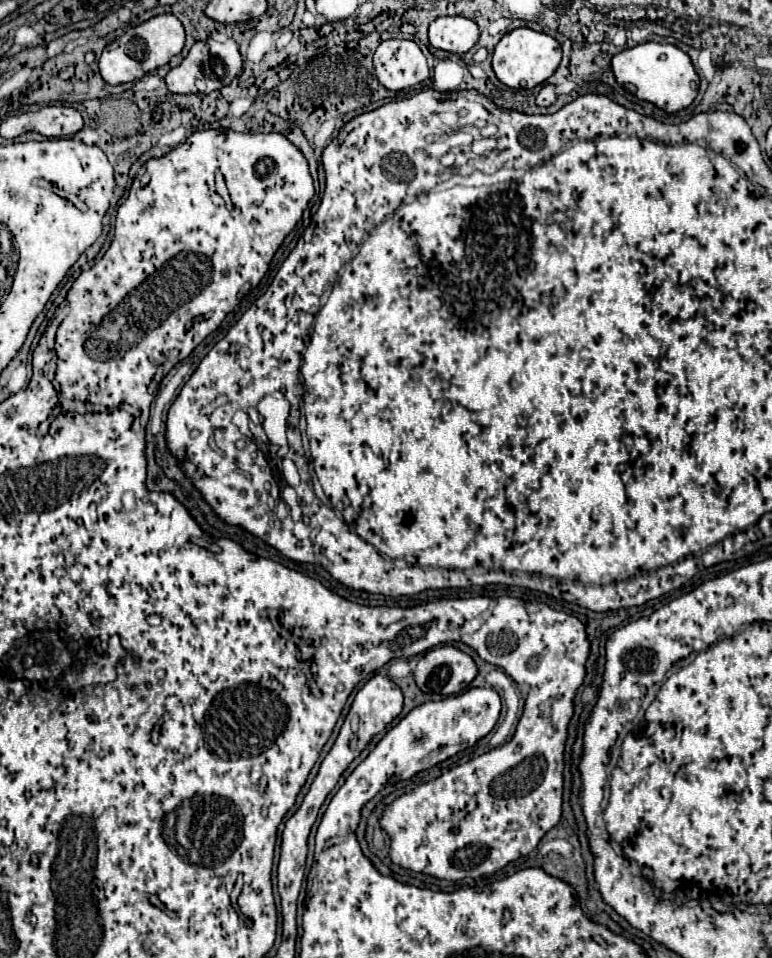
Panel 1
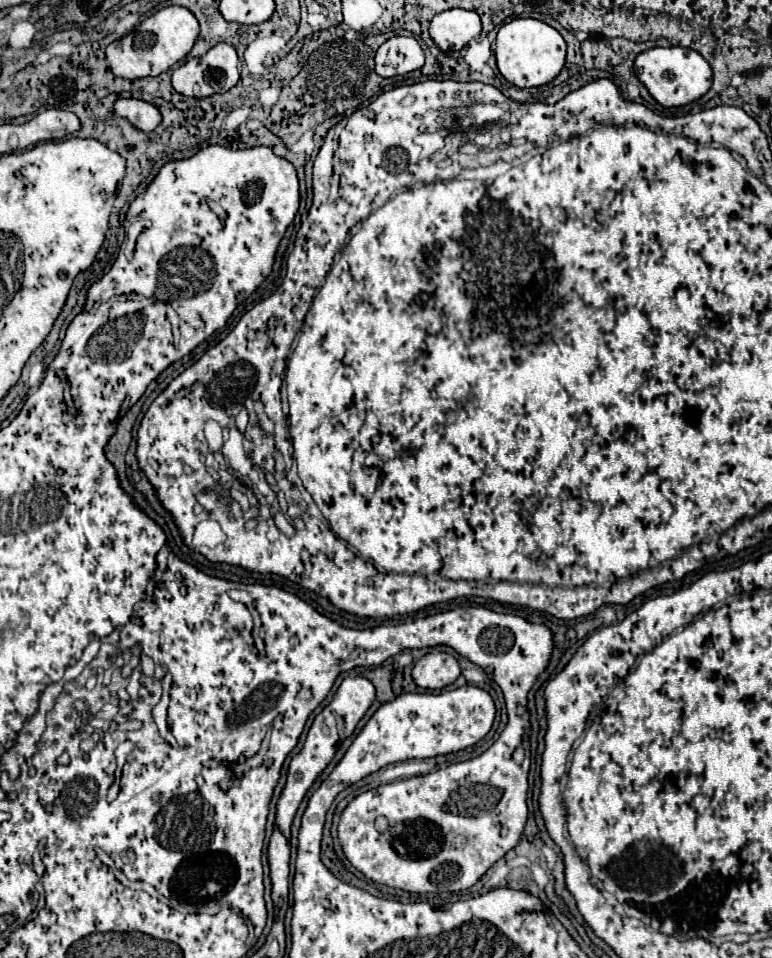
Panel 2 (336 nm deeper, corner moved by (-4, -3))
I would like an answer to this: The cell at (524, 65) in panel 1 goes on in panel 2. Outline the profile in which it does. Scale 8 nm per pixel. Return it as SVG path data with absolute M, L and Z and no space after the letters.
M517 18L499 28L495 56L499 72L507 82L519 88L543 86L551 82L565 64L565 40L555 28L541 20Z

